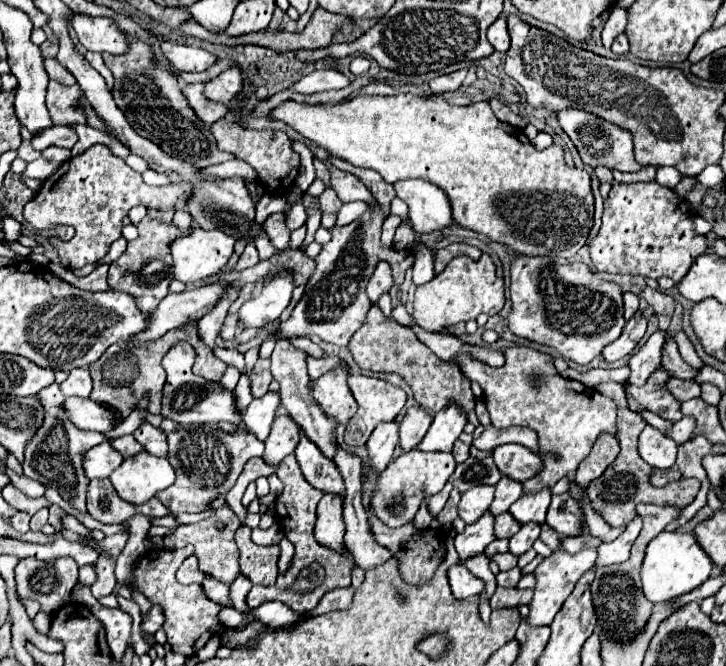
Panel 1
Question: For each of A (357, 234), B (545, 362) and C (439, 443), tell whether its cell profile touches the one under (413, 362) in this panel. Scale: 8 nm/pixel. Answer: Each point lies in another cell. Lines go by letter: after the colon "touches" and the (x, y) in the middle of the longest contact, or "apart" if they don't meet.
A: touches (359, 327)
B: touches (460, 370)
C: touches (449, 401)

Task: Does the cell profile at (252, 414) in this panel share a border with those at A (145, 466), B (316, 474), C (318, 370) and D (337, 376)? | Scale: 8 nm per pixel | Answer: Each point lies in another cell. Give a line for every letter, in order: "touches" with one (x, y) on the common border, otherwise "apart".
A: apart
B: apart
C: apart
D: apart

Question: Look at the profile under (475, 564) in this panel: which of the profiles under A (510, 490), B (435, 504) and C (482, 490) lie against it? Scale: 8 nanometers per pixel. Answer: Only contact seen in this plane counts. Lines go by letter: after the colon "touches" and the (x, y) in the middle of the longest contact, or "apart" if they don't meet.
A: apart
B: apart
C: apart

